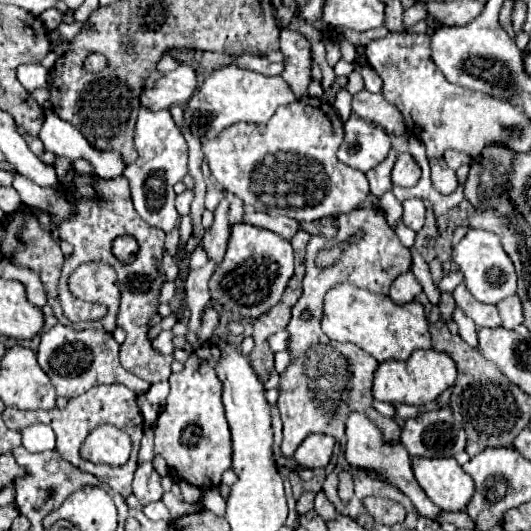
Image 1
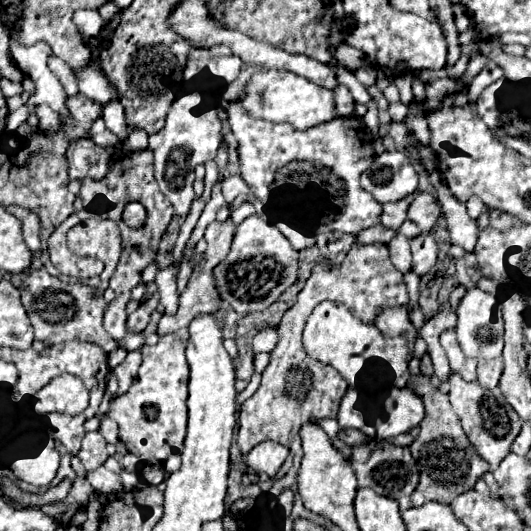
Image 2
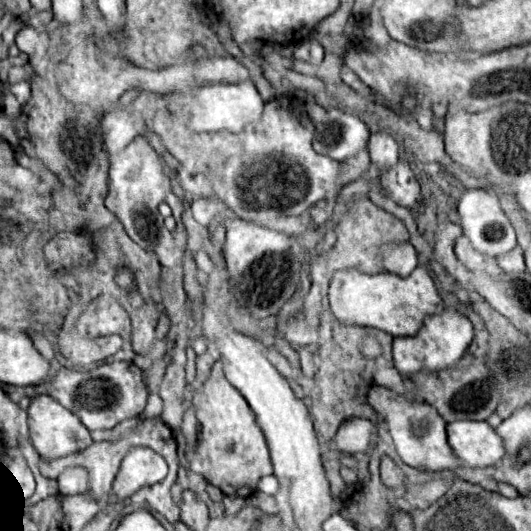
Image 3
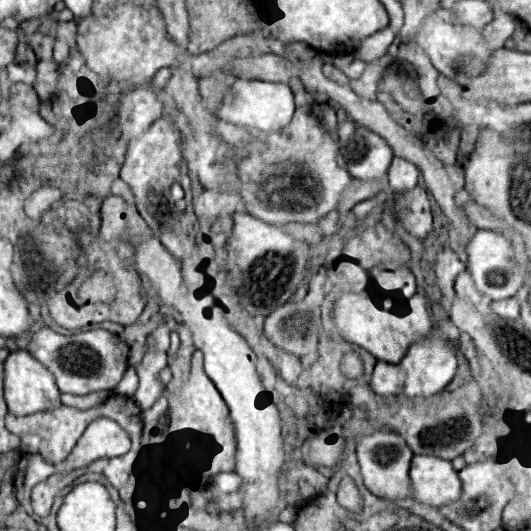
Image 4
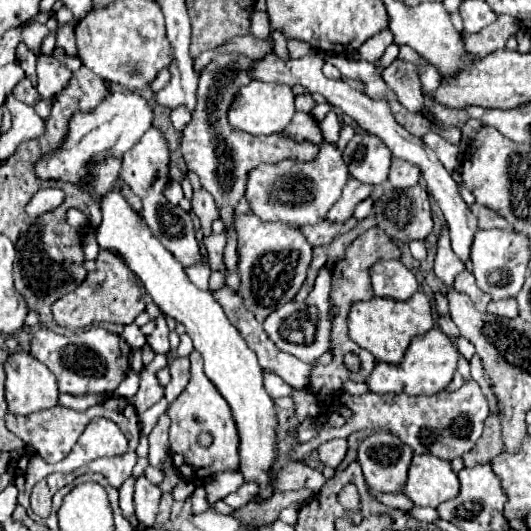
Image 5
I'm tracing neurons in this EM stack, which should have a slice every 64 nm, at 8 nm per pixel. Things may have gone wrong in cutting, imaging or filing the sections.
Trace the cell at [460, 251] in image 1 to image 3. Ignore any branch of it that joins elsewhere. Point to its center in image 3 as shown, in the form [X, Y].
[490, 233]

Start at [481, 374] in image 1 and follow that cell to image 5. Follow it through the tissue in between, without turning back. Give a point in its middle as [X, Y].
[491, 444]

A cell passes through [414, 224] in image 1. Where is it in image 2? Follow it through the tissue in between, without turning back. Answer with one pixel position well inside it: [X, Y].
[425, 252]

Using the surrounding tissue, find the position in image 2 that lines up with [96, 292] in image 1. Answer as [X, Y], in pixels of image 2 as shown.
[95, 247]

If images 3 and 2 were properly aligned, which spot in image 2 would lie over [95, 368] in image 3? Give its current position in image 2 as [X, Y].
[67, 282]

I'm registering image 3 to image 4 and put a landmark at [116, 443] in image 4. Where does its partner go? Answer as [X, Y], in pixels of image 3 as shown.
[153, 469]

